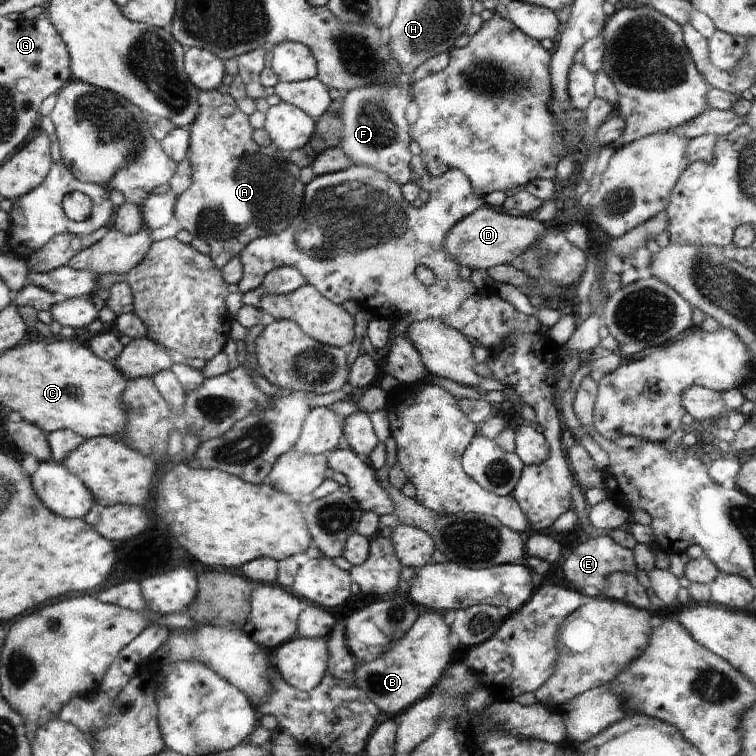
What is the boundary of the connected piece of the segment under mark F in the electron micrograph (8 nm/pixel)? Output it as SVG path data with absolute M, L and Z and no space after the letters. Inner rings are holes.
M372 84L350 90L342 96L340 120L342 142L339 146L354 165L368 166L389 175L400 186L412 180L410 170L410 136L404 120L404 108L412 99L410 86L406 84Z

